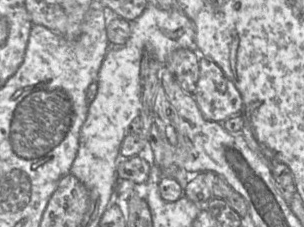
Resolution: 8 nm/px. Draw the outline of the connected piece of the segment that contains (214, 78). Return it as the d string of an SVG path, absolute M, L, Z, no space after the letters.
M199 56L199 79L193 95L203 117L222 123L241 114L243 99L222 69L209 56Z

